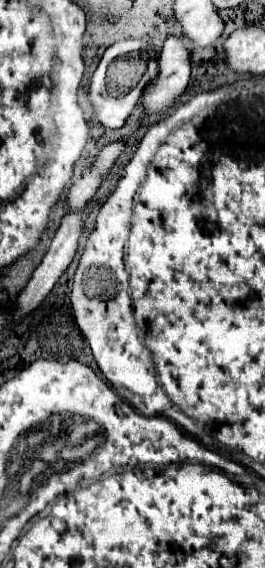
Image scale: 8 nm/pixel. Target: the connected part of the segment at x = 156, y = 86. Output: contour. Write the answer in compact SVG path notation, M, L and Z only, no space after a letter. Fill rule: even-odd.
M173 34L165 40L165 46L159 54L161 72L151 82L143 98L143 106L149 110L149 114L159 114L167 110L189 82L191 52L183 46L185 40L187 38L183 34L181 36Z

